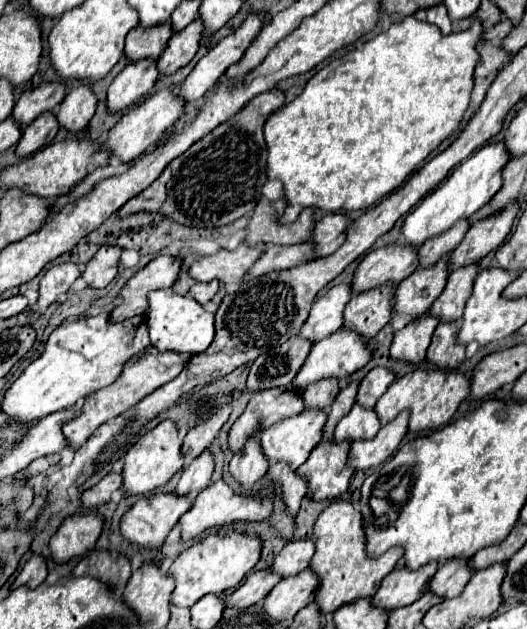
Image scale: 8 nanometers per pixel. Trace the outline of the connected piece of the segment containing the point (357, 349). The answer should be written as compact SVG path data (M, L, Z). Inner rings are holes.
M340 329L340 331L332 333L330 337L318 341L318 343L312 347L308 359L304 361L304 365L300 367L300 371L298 371L296 377L292 379L290 389L300 389L300 391L304 391L308 385L312 385L312 383L316 383L316 381L322 381L322 379L328 379L328 377L336 377L336 379L348 377L348 375L352 375L354 371L358 371L360 367L364 367L368 361L370 361L370 349L368 349L366 341L364 341L362 337L358 337L356 333L350 333L348 329Z

